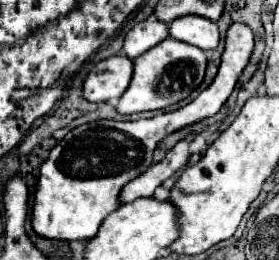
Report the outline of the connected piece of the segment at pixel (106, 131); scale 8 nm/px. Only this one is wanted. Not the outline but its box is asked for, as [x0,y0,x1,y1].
[33,24,253,240]

